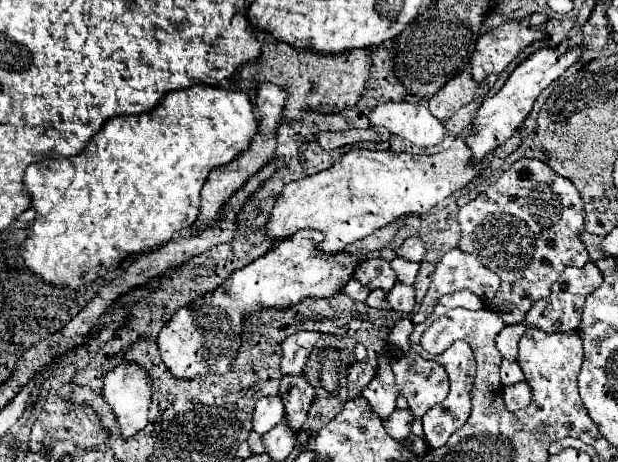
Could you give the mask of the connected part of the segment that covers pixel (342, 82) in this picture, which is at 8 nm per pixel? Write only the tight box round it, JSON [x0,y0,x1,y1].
[238,32,372,120]

